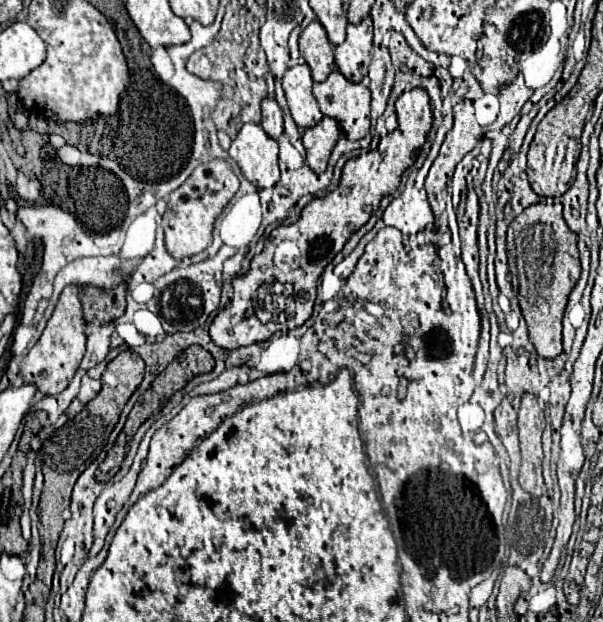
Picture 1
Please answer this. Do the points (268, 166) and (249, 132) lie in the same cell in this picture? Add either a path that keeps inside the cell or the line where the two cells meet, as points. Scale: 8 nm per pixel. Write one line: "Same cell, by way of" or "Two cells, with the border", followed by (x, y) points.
Same cell, by way of (266, 149)

